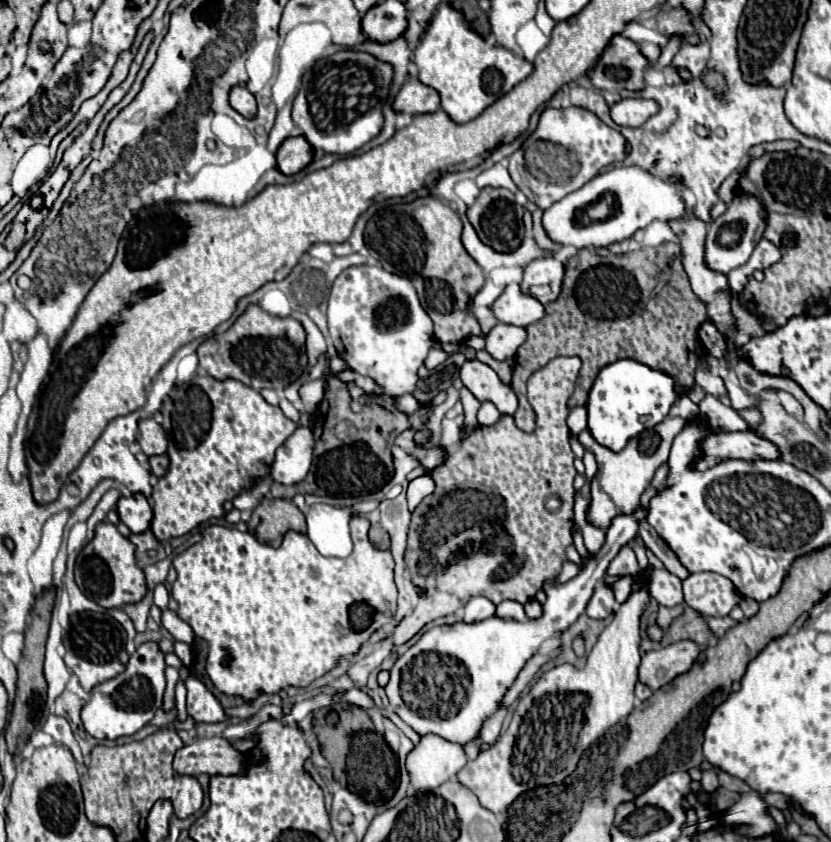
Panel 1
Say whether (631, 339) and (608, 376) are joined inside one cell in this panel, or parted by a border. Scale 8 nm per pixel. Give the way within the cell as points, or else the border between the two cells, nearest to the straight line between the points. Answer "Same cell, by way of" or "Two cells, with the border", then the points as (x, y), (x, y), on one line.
Two cells, with the border (586, 407), (590, 388), (593, 386), (598, 372), (603, 367), (621, 359), (634, 359), (655, 371), (666, 373), (675, 380), (675, 387), (679, 395)

